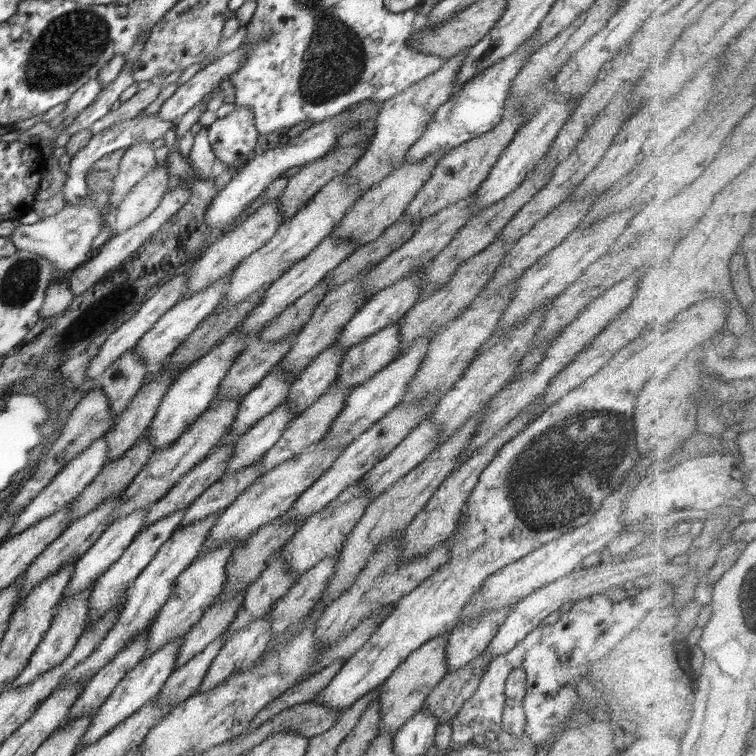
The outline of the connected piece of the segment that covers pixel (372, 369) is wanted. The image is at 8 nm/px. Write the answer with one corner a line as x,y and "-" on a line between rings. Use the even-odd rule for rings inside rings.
396,322
351,346
343,354
335,384
353,388
388,366
398,356
400,339

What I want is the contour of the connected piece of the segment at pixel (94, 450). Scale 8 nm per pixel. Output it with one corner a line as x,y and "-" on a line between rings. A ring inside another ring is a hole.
103,437
95,440
90,446
86,447
86,450
82,451
82,454
76,456
72,461
66,463
66,466
62,467
62,471
51,480
50,484
32,499
27,504
22,514
19,514
14,520
14,526
10,530
10,534
6,534
6,539
10,539
10,536
20,534
28,527
32,527
44,518
48,518
58,511
62,511
66,505
70,505
72,501
82,494
82,491
86,489
92,483
92,480
96,479
96,476
104,469
104,466
108,463
108,457
106,457
107,444

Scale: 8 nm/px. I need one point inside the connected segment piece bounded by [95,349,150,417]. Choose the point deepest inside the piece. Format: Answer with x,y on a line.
122,380

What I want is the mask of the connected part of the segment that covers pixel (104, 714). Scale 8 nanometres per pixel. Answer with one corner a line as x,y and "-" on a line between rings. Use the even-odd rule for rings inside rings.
185,636
175,638
172,642
165,644
162,648
155,650
153,654
146,654
144,658
118,683
112,694
101,704
95,715
91,718
86,732
82,735
82,743
79,744
76,753
84,747
96,743
103,736
106,736
118,724
122,724
126,718
132,716
142,706
152,701
159,694
167,681
167,678
175,670
176,655
181,647

